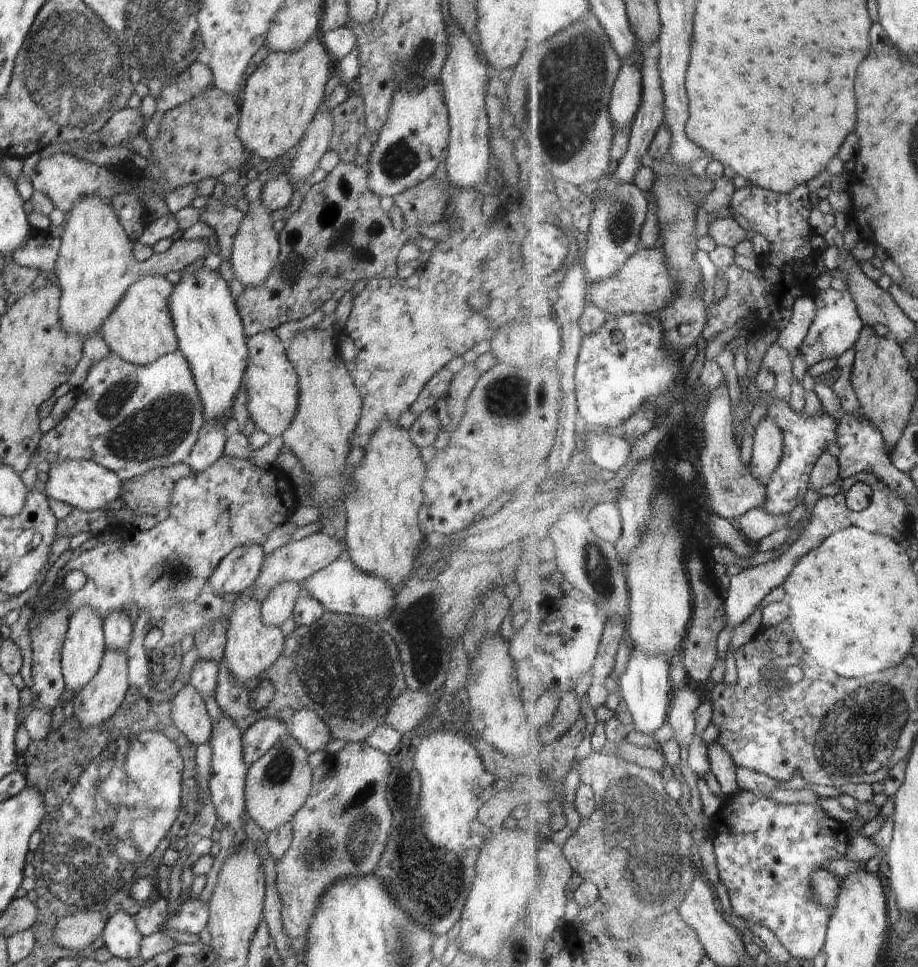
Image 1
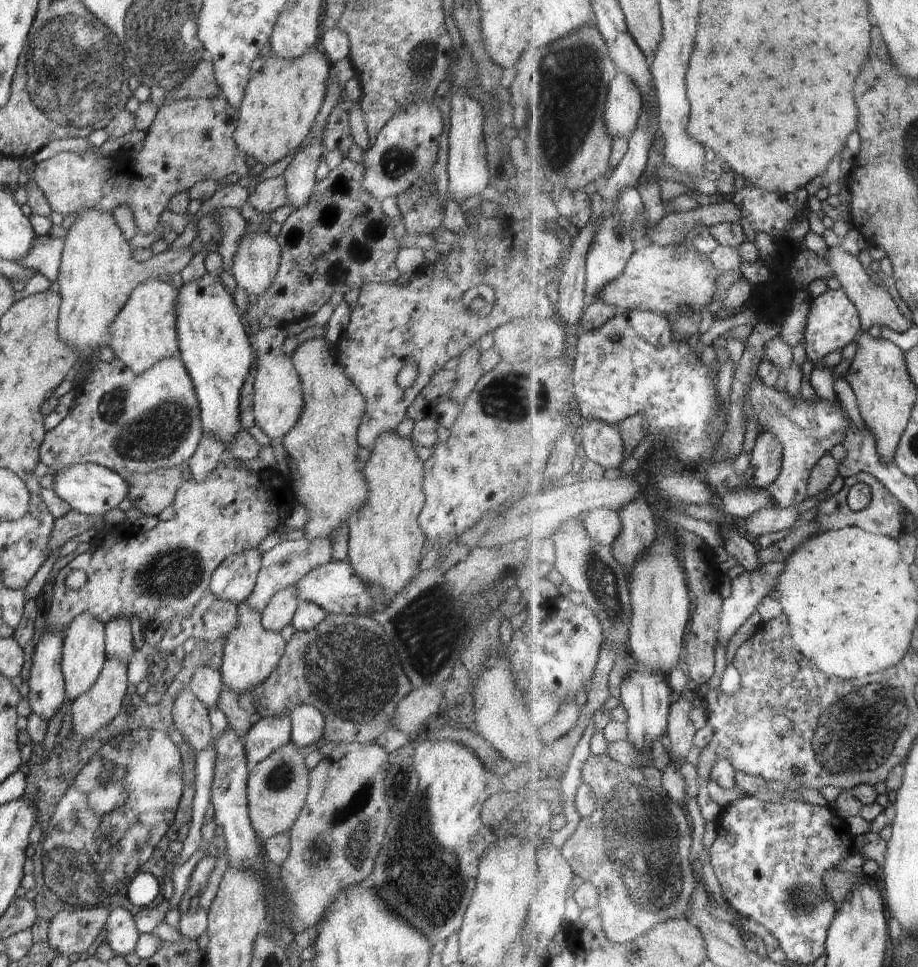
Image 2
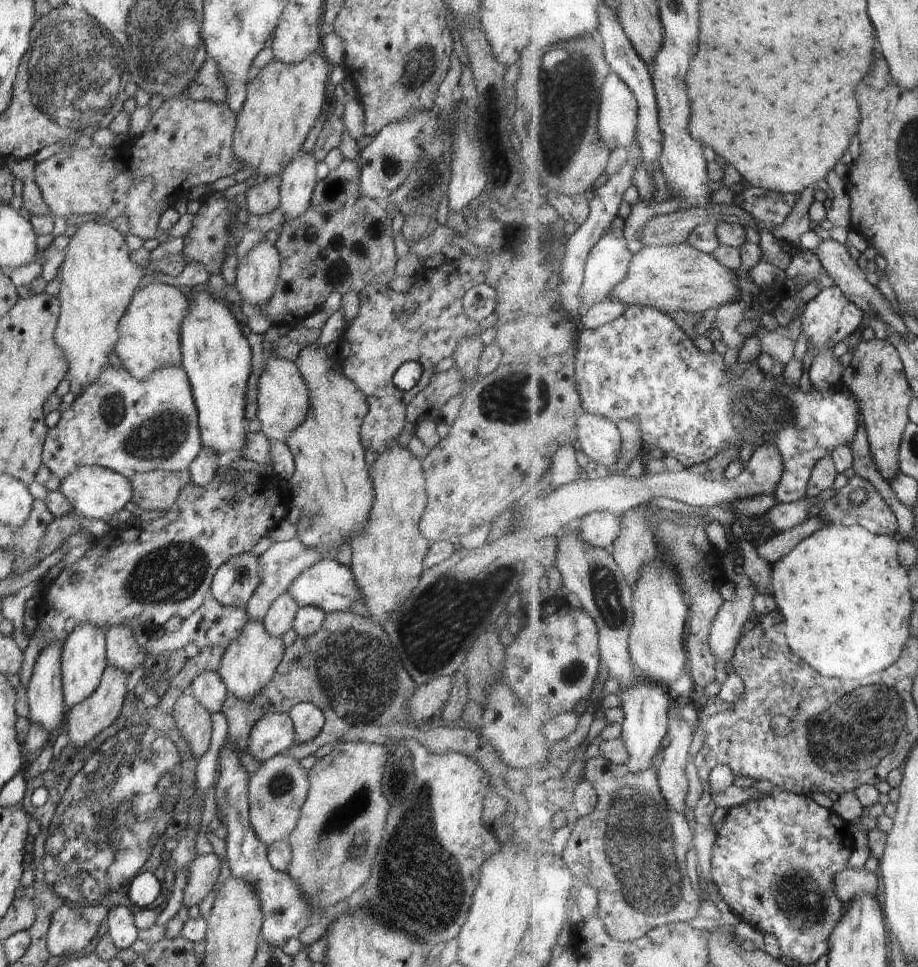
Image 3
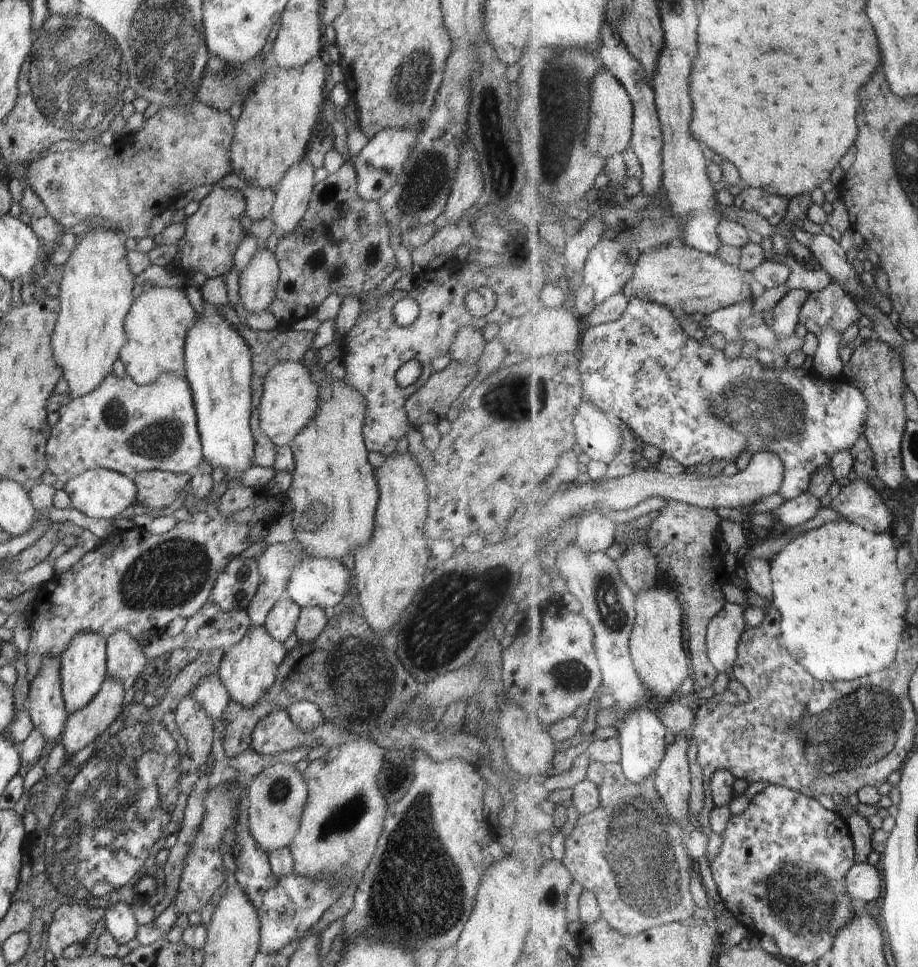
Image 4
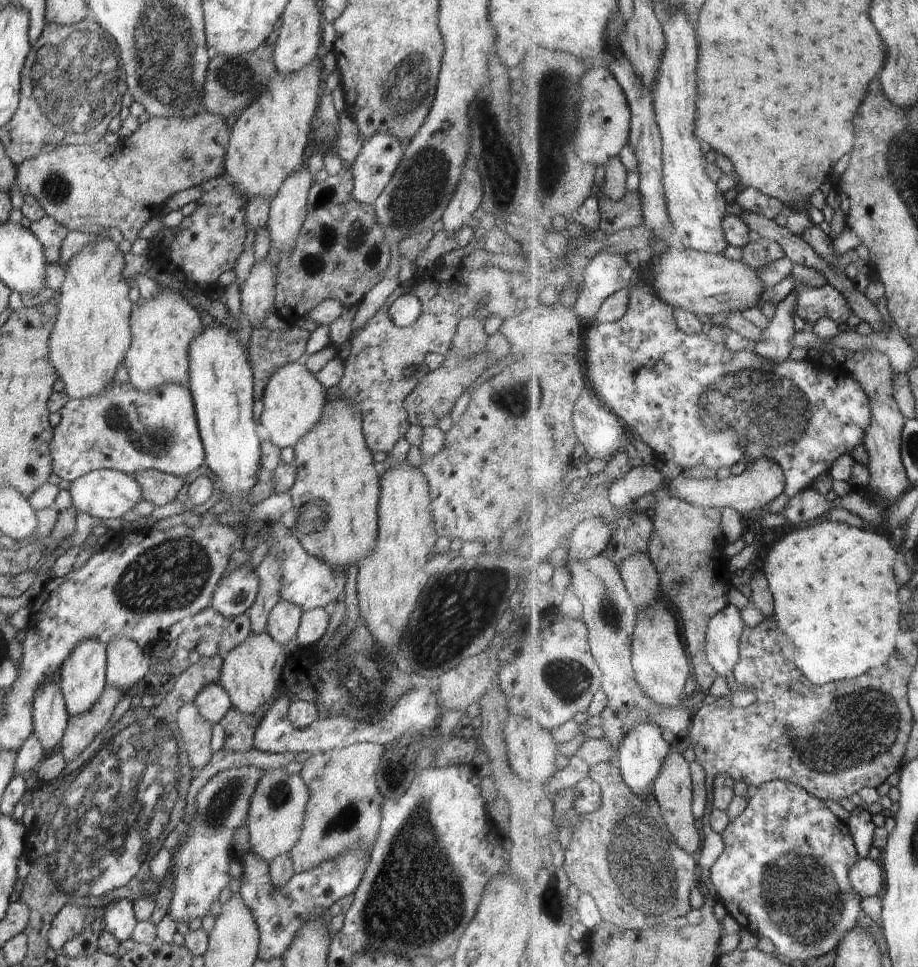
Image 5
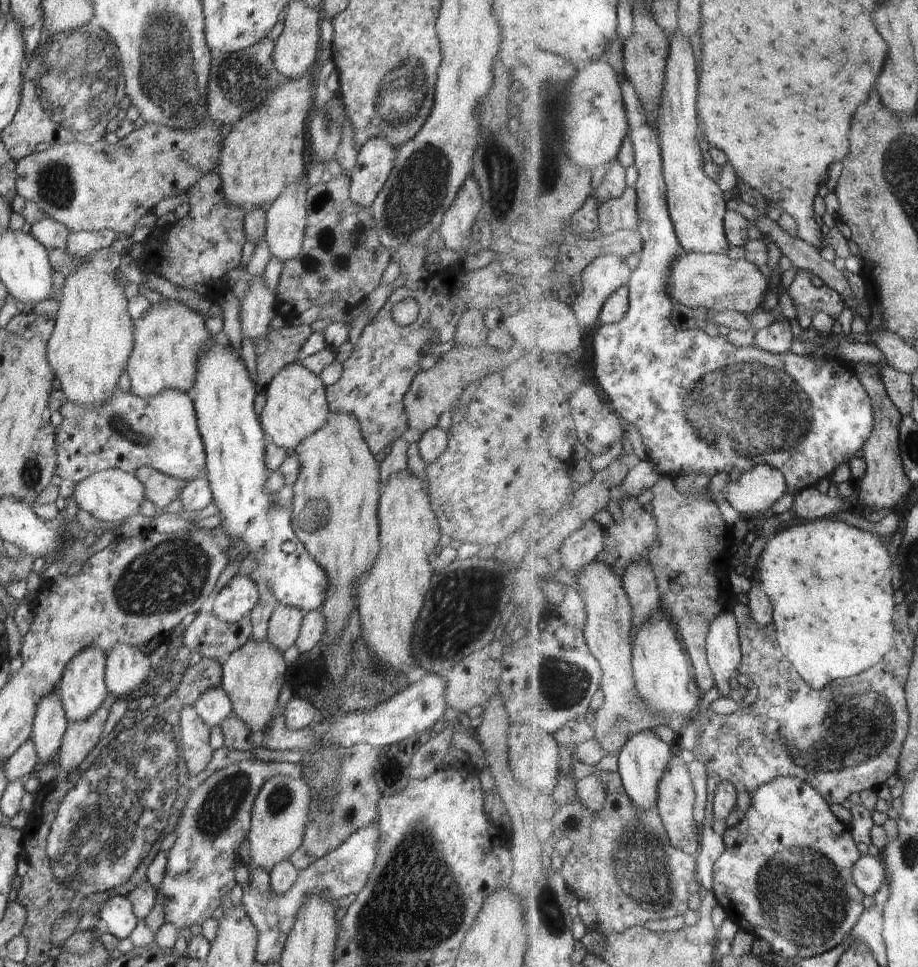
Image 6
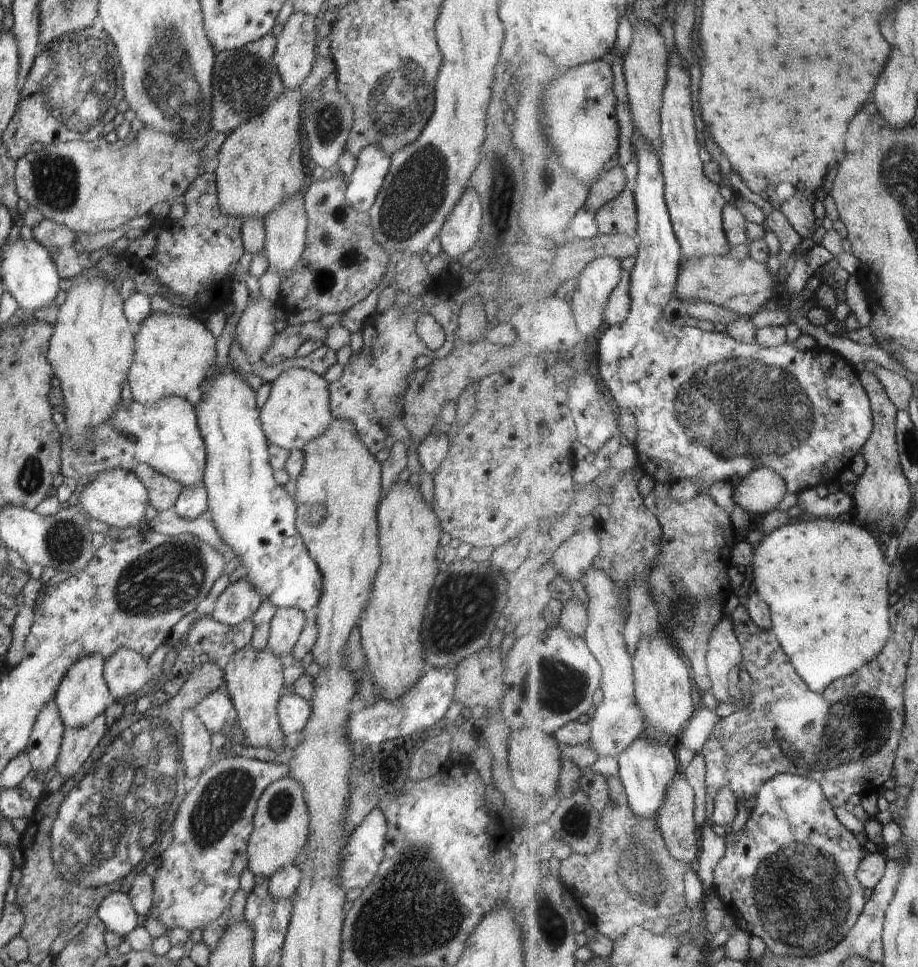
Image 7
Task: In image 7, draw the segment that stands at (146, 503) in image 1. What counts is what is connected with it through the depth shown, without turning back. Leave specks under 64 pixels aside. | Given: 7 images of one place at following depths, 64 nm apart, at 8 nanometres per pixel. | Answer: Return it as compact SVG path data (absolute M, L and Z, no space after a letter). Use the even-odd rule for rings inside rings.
M137 465L133 473L148 491L149 504L158 511L172 509L184 488L182 483L168 478L148 465Z

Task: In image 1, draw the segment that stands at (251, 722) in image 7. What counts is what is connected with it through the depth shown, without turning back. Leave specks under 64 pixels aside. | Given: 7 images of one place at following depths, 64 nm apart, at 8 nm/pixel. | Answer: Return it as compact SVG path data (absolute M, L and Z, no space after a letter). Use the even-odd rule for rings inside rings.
M243 594L231 604L223 658L235 679L241 683L264 672L280 656L284 648L284 634L280 627L267 625L262 620L261 607L262 603L251 594Z

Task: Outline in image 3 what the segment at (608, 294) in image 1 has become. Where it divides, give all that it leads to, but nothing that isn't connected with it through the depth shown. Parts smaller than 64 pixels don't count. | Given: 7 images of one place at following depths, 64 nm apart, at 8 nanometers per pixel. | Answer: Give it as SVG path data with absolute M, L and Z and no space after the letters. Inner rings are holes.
M689 242L674 246L646 245L635 255L629 275L614 288L610 297L628 307L662 308L671 315L683 309L704 315L739 295L739 278L732 278L731 272L713 254L702 252Z

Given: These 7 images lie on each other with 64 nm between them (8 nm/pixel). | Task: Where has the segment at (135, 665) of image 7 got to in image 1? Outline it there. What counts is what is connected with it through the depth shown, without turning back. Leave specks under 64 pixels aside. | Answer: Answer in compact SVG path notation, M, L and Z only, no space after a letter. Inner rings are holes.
M124 609L113 610L102 619L107 649L120 649L126 652L133 629L128 612Z

